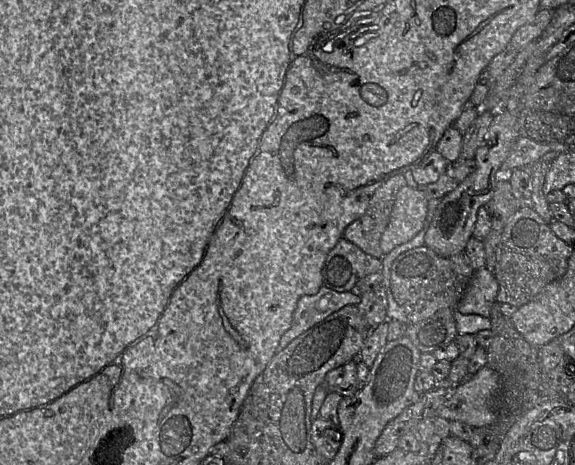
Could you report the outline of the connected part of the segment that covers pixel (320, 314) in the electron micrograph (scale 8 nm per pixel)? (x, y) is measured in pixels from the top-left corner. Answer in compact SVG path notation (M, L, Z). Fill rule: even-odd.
M322 286L313 295L299 298L291 327L281 336L277 352L283 350L295 338L319 324L334 312L347 305L358 305L361 295L353 291L337 292Z

